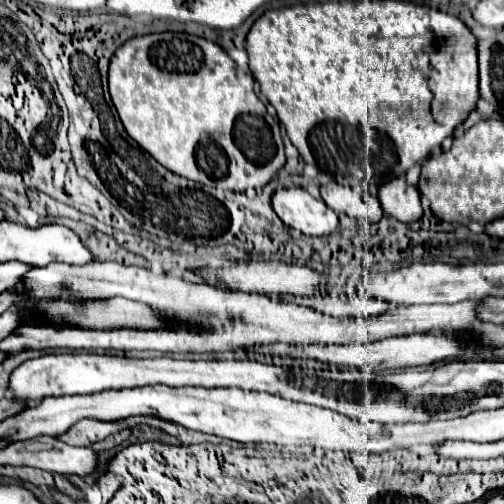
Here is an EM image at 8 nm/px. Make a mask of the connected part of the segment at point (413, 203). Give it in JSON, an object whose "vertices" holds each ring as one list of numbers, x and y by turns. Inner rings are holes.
{"vertices":[[415,164,407,172,403,172,391,182,385,182,379,188,379,202,385,214,407,224,417,222,423,216,418,188,420,172,421,166]]}

